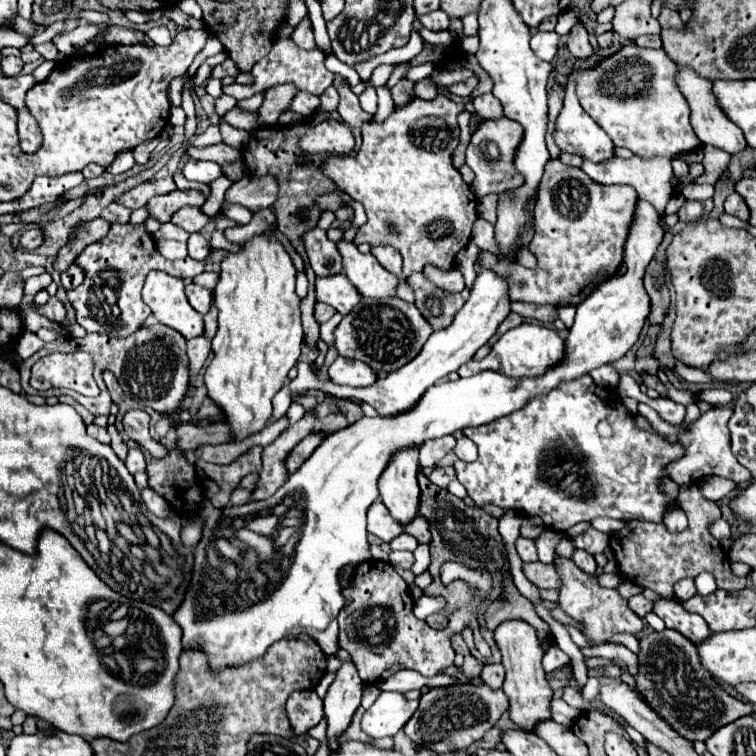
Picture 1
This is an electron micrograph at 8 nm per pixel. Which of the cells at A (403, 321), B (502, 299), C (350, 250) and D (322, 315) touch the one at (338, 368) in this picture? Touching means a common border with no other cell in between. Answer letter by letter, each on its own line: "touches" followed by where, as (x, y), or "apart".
A: touches (360, 360)
B: touches (351, 385)
C: apart
D: apart

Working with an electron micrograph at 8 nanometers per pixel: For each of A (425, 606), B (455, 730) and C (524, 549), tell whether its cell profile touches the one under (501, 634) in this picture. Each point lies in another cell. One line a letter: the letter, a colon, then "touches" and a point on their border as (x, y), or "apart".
A: apart
B: touches (506, 697)
C: apart

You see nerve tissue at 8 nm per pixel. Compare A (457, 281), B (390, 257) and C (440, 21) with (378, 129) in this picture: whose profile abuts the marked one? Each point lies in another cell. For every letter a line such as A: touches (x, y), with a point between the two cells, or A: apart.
A: touches (437, 268)
B: touches (397, 250)
C: apart

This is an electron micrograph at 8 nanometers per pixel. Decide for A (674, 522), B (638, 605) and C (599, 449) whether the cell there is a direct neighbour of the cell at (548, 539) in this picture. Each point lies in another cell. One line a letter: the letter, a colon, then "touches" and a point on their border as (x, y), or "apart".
A: apart
B: apart
C: touches (554, 529)

